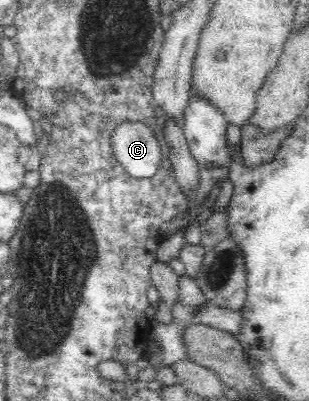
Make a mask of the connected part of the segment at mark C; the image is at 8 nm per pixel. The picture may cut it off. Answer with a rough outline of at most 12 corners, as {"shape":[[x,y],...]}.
{"shape":[[149,126],[113,130],[117,161],[136,178],[161,165],[160,141]]}

